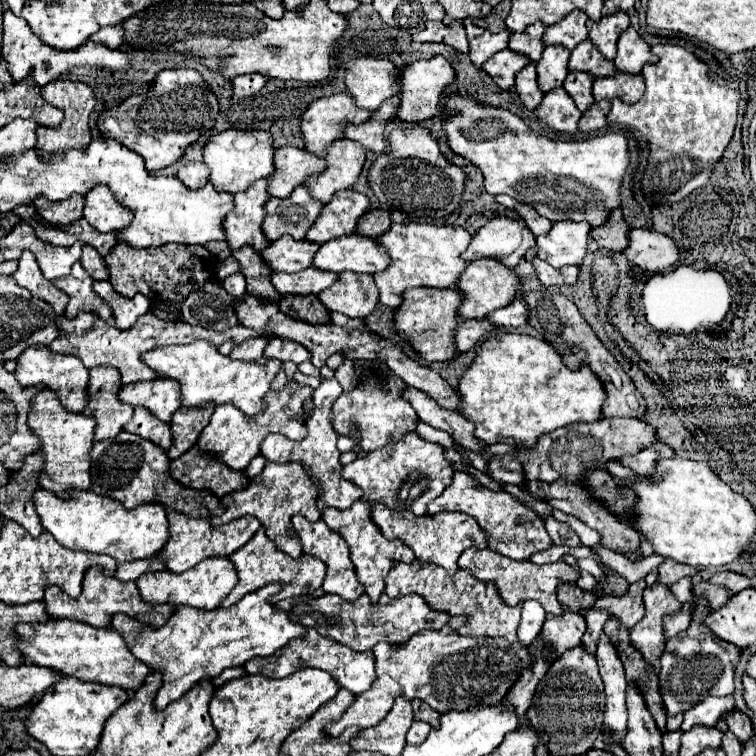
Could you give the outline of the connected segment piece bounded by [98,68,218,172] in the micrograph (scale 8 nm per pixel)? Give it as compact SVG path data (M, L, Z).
M178 68L162 70L146 94L134 94L122 104L104 112L98 128L104 136L118 140L126 148L140 154L150 172L176 164L188 146L198 142L202 134L214 128L218 118L218 98L204 82L198 70Z

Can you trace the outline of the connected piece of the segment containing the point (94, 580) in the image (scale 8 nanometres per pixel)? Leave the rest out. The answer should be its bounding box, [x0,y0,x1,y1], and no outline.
[44,566,172,628]

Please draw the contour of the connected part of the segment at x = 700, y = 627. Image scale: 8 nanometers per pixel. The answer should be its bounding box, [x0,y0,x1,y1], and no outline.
[660,576,742,716]

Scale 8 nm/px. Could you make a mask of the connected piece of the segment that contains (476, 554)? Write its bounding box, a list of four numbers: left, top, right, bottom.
[460,548,580,614]

